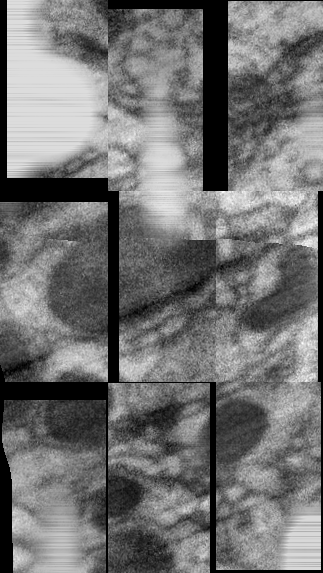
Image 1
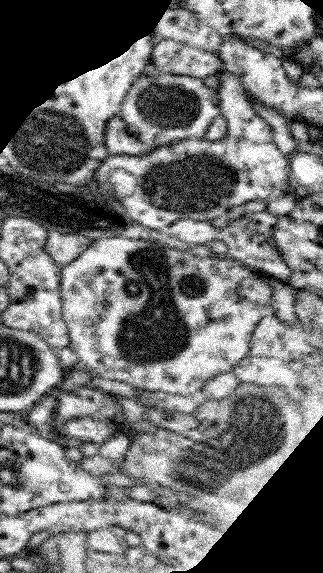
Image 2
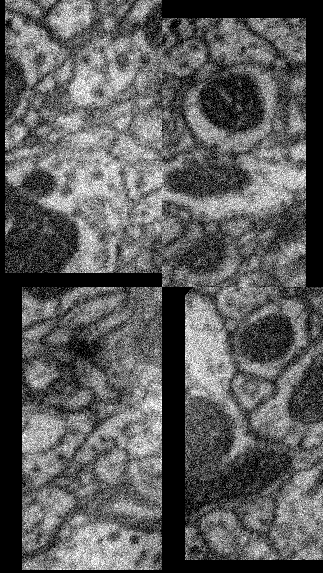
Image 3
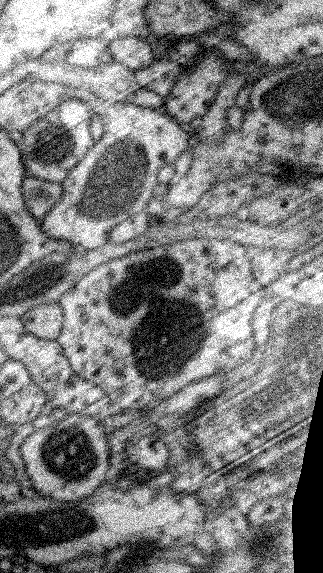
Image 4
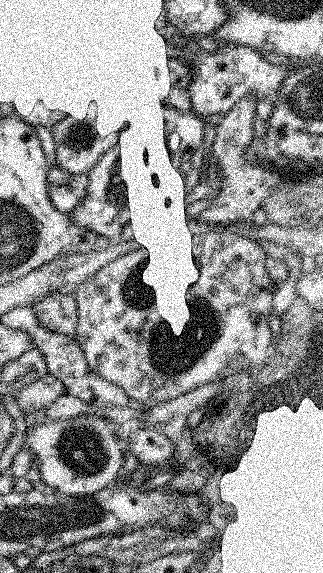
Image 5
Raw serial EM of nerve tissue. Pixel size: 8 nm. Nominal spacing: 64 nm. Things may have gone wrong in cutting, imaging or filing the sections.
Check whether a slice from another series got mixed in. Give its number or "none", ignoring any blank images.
1

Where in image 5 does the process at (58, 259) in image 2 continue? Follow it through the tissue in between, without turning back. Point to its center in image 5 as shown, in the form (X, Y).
(59, 314)

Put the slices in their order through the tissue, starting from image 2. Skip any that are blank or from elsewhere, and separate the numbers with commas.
2, 3, 4, 5

